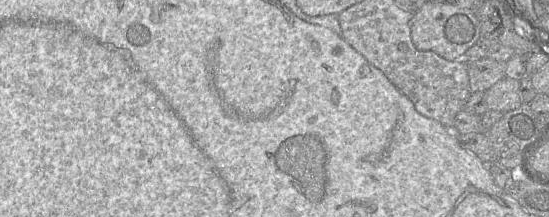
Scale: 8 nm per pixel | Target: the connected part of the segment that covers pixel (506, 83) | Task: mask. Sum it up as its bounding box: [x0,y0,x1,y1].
[484,77,522,113]

